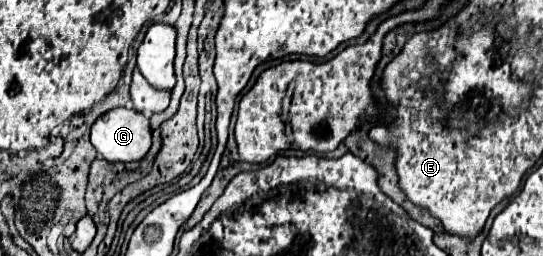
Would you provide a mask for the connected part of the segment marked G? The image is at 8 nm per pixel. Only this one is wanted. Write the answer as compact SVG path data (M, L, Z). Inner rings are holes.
M118 107L112 109L108 113L104 113L102 117L98 117L92 125L92 133L90 133L90 141L96 149L96 153L110 161L110 163L128 163L128 161L140 161L146 151L150 149L152 143L152 135L150 135L150 123L148 117L144 117L142 113L134 111L132 107Z

